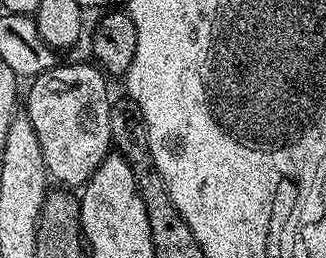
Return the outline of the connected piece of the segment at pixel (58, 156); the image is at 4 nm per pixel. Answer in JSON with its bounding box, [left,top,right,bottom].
[28,62,114,188]

